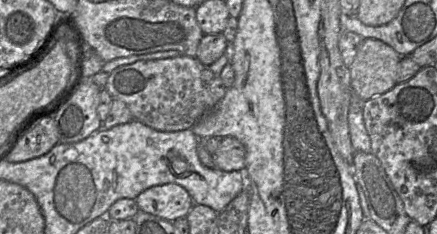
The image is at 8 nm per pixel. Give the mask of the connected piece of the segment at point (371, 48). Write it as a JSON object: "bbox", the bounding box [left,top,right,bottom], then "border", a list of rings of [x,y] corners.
{"bbox":[349,38,401,101],"border":[[[365,38],[349,67],[351,89],[362,101],[383,94],[397,84],[401,56],[381,40]]]}

